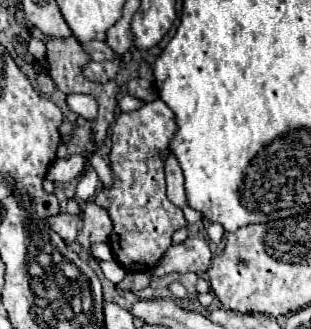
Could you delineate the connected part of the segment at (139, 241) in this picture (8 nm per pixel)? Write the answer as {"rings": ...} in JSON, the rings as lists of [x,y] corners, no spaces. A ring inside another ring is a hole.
{"rings":[[[155,99],[137,111],[121,113],[113,123],[111,169],[115,183],[113,187],[97,193],[95,203],[103,207],[113,221],[109,245],[117,255],[117,261],[129,271],[153,269],[171,247],[173,233],[189,227],[183,211],[165,195],[165,157],[169,155],[169,141],[175,133],[175,113],[161,99]],[[149,151],[157,151],[159,157],[147,157]]]}

